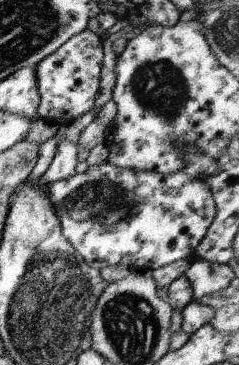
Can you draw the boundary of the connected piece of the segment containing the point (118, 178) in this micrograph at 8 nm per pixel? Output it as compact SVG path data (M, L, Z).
M195 149L193 153L195 155L189 155L189 159L183 161L183 169L171 175L117 168L105 163L90 165L83 173L75 173L69 179L43 184L59 221L61 234L86 265L99 271L104 267L126 263L131 270L151 272L179 259L187 259L194 252L215 215L213 197L203 177L215 176L222 169L217 159Z

